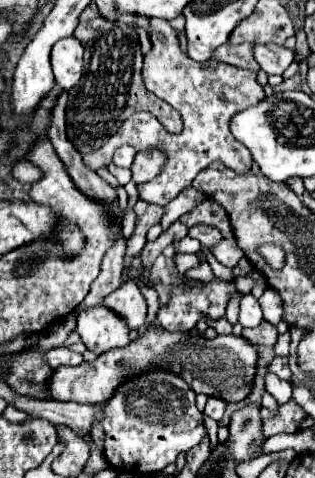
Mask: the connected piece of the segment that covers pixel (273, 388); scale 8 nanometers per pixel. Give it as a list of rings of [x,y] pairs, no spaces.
[[[269,373],[269,375],[267,375],[267,391],[277,399],[279,405],[283,405],[283,403],[287,403],[287,401],[291,399],[287,381],[281,381],[275,373]]]

